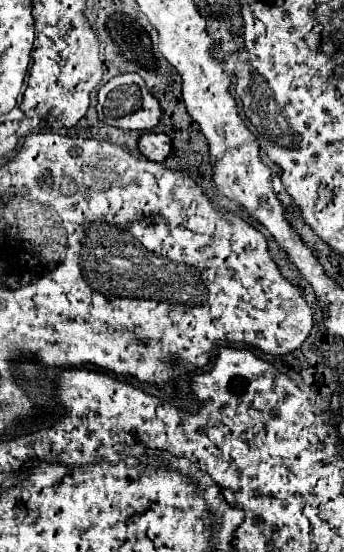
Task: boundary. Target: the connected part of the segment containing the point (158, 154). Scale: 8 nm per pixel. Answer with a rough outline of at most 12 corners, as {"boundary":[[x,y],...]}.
{"boundary":[[145,132],[137,148],[147,160],[163,162],[171,138]]}

